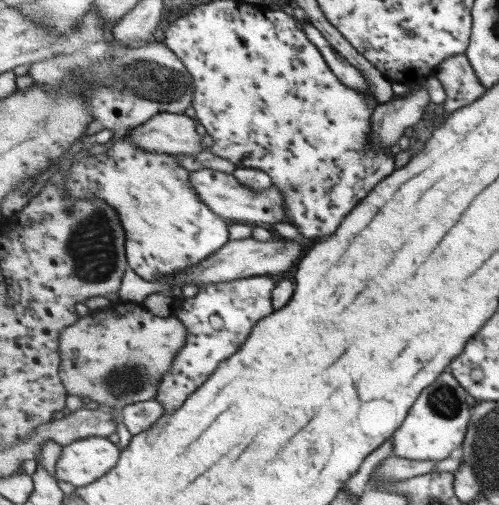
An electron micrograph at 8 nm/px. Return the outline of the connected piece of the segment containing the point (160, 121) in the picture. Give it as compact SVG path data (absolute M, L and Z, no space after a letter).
M162 113L128 132L131 141L151 153L185 154L195 157L206 145L197 133L200 124L185 114Z

